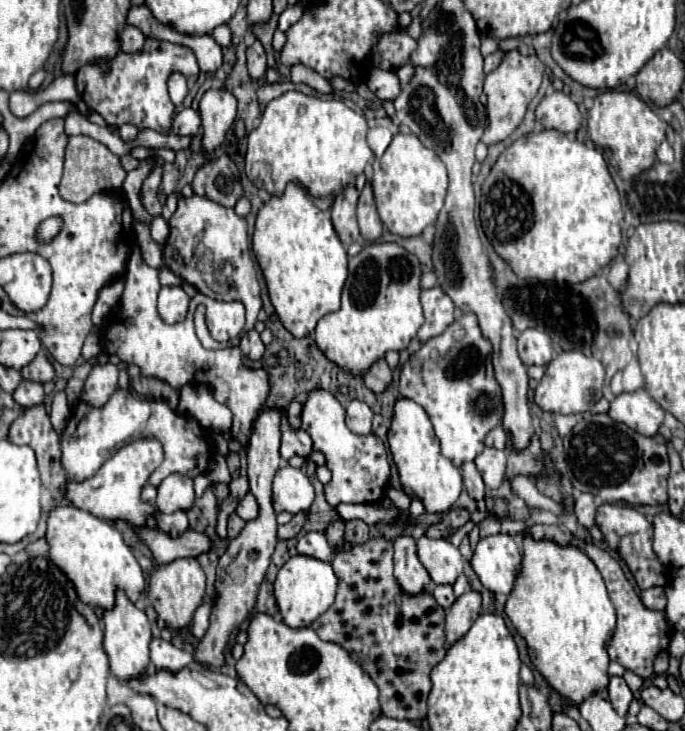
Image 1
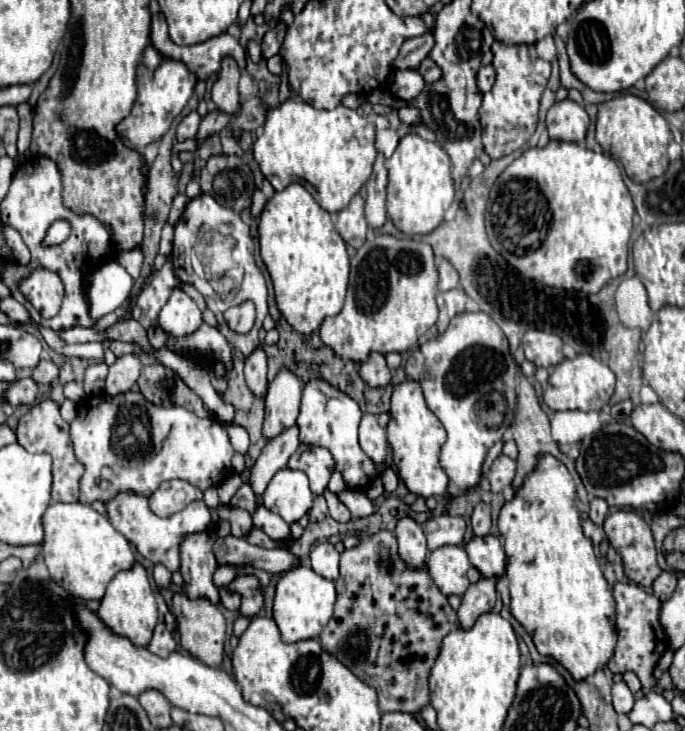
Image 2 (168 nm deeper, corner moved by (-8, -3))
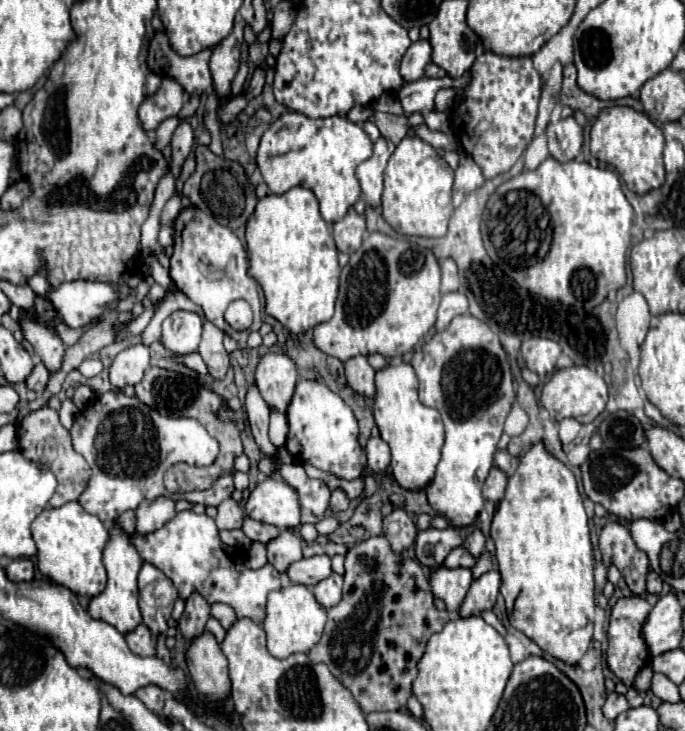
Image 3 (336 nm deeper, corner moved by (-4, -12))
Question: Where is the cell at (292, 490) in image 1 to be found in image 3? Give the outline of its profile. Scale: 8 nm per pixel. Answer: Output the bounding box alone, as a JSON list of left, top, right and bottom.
[246,476,300,530]

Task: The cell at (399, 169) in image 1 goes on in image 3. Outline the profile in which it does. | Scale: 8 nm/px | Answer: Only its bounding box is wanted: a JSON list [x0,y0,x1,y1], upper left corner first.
[382,136,454,238]

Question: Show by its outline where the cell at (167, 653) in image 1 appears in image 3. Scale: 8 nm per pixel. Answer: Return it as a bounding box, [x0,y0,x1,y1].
[126,624,156,656]

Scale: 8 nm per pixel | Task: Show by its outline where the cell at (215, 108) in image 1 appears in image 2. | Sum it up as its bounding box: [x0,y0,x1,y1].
[212,57,240,113]

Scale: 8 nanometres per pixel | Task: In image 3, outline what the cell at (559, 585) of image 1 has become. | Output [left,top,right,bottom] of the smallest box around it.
[458,444,596,666]

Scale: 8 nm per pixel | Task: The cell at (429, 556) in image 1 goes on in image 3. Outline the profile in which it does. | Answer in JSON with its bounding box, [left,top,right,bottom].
[430,566,472,612]

